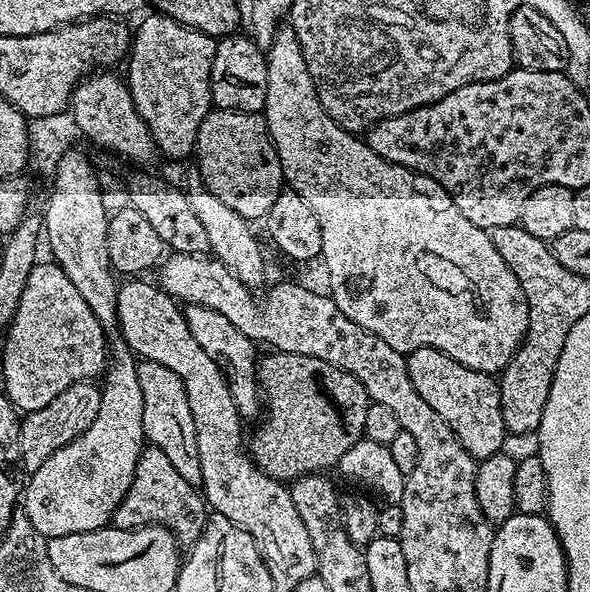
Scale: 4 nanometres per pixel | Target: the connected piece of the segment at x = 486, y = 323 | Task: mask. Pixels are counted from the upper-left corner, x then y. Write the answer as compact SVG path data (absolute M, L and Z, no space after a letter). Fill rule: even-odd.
M285 24L277 31L275 40L267 52L269 63L267 64L267 100L265 101L264 116L265 123L269 129L271 140L277 149L277 155L281 161L281 177L287 183L288 189L293 190L319 216L319 228L323 232L323 248L321 249L320 261L325 262L325 270L329 273L328 293L331 295L334 304L359 328L379 336L386 344L391 344L395 352L408 356L419 348L435 348L471 368L475 372L484 374L500 375L510 360L515 356L515 352L525 340L525 334L529 330L529 301L507 260L499 256L499 251L495 249L493 235L490 231L479 228L479 224L471 224L463 212L455 204L455 200L446 192L434 178L424 178L418 175L417 171L409 170L406 166L400 166L394 162L387 161L383 156L379 156L369 147L368 141L356 133L344 130L323 108L323 104L317 95L315 80L311 80L311 72L307 68L307 60L301 51L299 40L295 36L293 27ZM357 282L369 282L362 290L357 290Z

